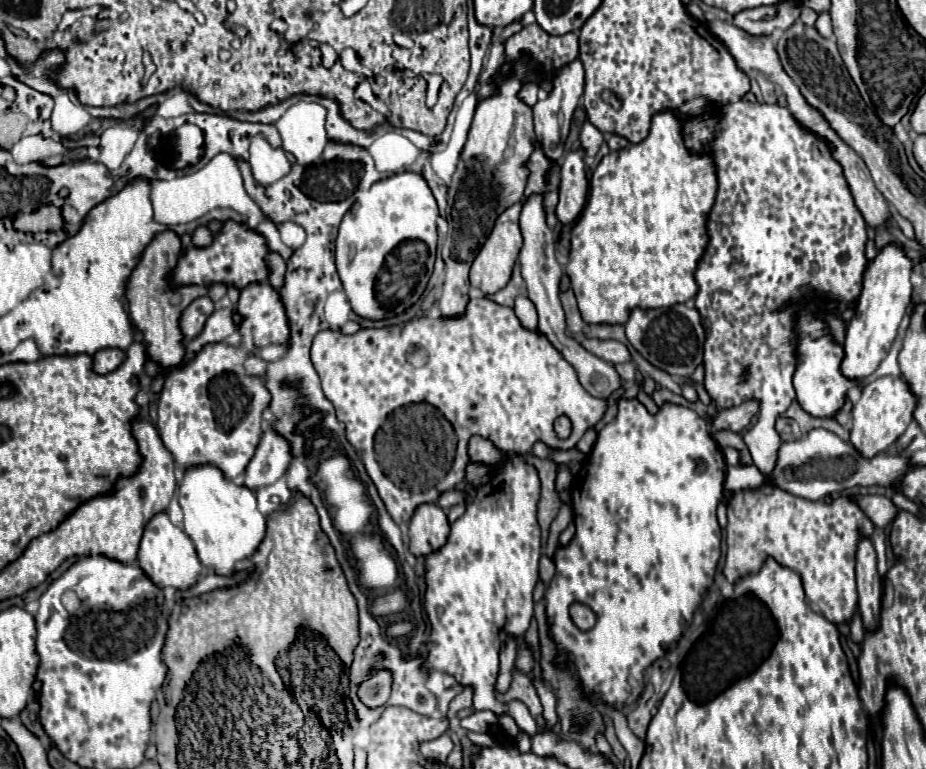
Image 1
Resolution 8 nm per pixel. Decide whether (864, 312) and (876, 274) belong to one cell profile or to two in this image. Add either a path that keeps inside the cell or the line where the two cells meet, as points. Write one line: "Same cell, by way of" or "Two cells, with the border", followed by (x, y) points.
Same cell, by way of (862, 309)

